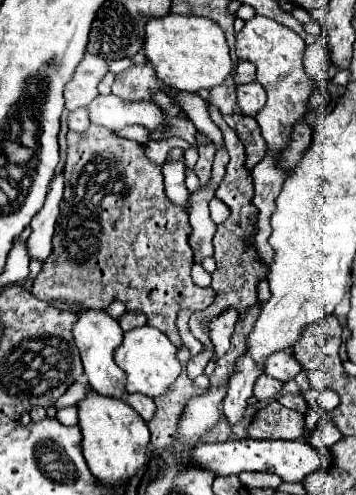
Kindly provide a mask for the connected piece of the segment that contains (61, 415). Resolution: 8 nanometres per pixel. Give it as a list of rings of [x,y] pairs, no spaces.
[[[72,405],[70,409],[60,409],[56,413],[56,417],[64,423],[64,425],[76,425],[78,423],[78,407]]]

